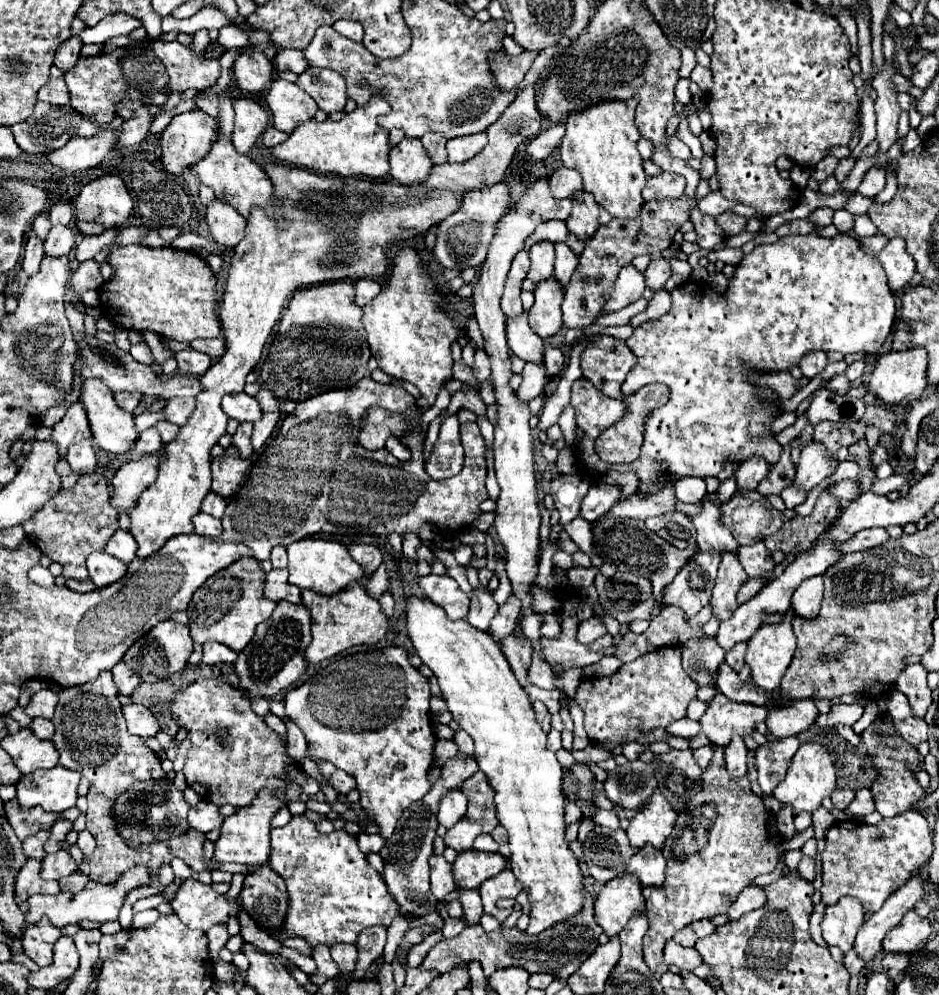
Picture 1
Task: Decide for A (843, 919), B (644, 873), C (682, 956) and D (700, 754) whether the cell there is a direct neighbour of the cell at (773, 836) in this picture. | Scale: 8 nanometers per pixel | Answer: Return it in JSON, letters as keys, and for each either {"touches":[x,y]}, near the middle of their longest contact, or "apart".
{"A":"apart","B":{"touches":[665,871]},"C":{"touches":[663,952]},"D":{"touches":[710,759]}}

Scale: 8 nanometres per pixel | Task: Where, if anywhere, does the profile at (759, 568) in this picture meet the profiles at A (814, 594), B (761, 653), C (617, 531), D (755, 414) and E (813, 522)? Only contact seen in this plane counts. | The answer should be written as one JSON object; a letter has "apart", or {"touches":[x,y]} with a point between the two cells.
{"A":"apart","B":"apart","C":"apart","D":"apart","E":{"touches":[766,548]}}

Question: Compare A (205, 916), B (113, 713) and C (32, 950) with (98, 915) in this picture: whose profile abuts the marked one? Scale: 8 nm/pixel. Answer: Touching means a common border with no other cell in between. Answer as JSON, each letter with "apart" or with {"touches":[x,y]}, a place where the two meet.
{"A":"apart","B":{"touches":[123,874]},"C":{"touches":[39,921]}}

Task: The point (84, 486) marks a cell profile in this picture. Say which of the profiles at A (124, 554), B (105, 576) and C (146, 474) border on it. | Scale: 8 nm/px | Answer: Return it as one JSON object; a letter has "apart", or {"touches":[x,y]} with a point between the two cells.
{"A":{"touches":[109,539]},"B":{"touches":[86,561]},"C":{"touches":[110,497]}}

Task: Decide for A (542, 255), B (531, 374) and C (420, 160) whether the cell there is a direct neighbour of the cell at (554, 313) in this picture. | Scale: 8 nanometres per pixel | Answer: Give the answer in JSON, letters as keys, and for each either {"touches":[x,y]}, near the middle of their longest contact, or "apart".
{"A":{"touches":[542,281]},"B":"apart","C":"apart"}

